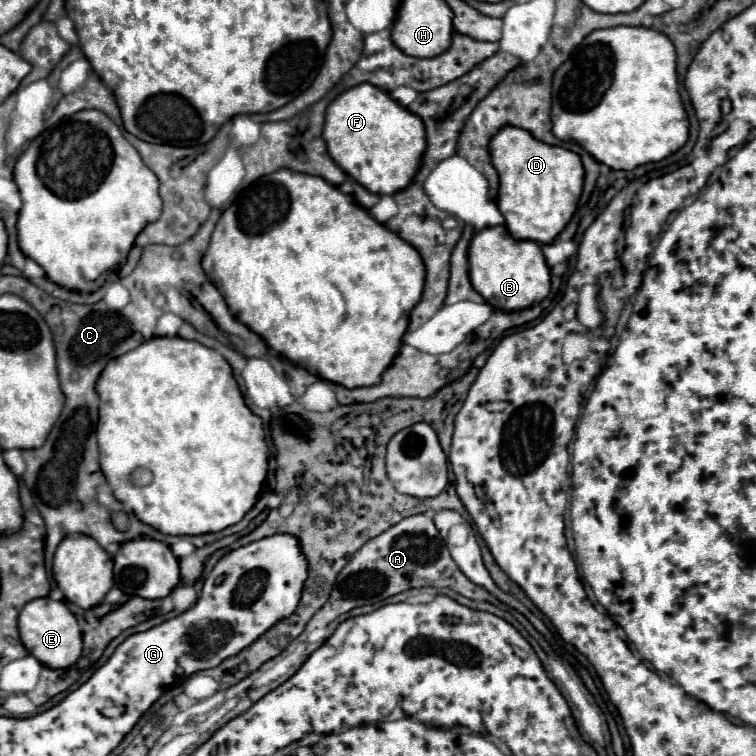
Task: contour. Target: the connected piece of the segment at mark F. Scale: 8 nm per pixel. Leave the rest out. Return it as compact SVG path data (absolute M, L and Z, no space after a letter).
M358 84L346 90L328 106L324 140L328 154L348 176L366 190L388 196L410 184L426 148L426 132L420 116L408 112L388 92L372 84Z

